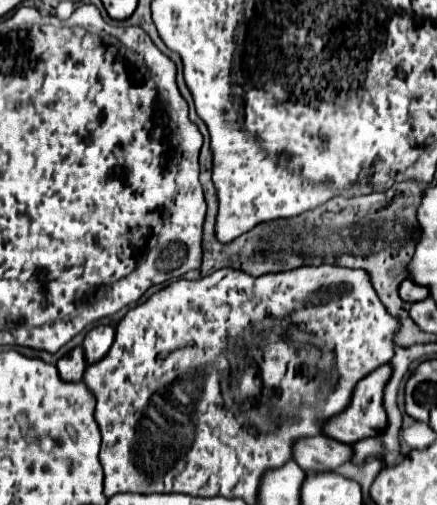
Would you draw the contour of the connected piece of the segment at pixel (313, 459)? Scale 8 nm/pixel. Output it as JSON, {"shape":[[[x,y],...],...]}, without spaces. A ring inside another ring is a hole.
{"shape":[[[315,435],[315,437],[301,437],[293,443],[293,461],[305,471],[331,471],[351,459],[353,451],[349,445],[339,443],[331,437]]]}

